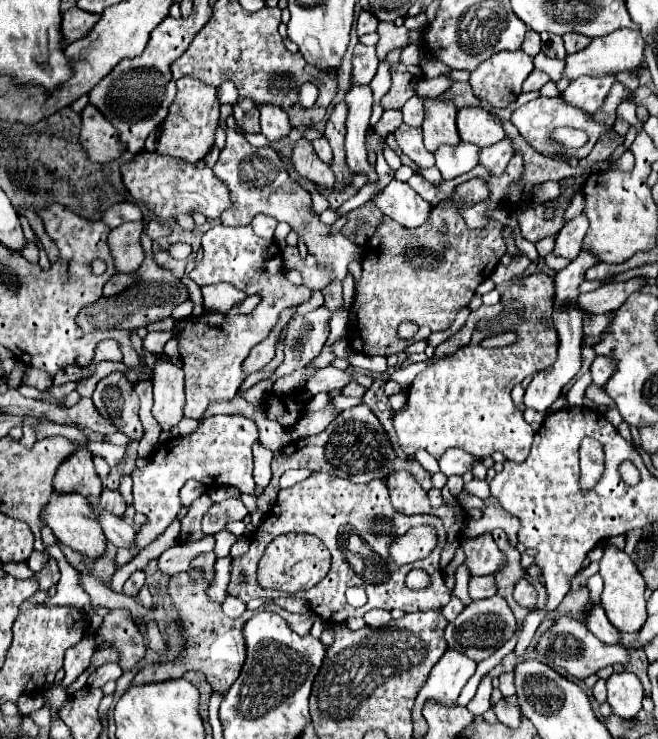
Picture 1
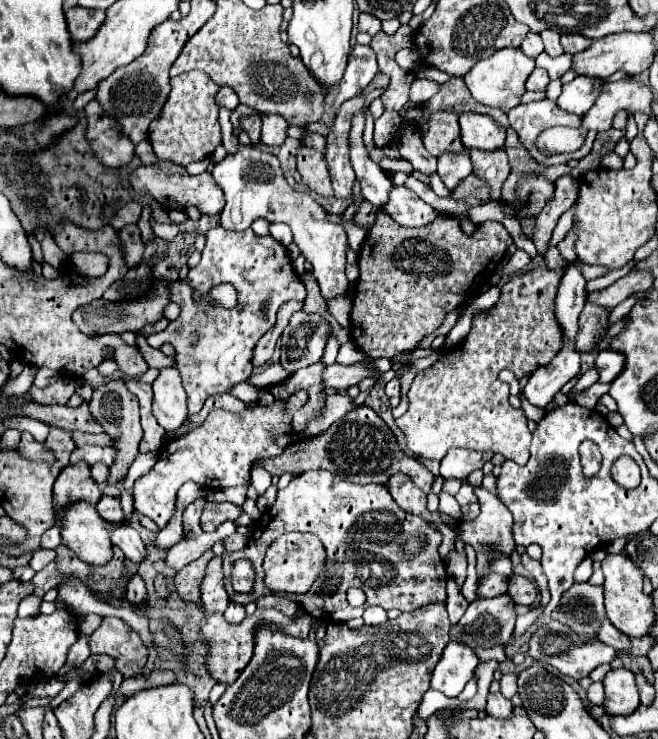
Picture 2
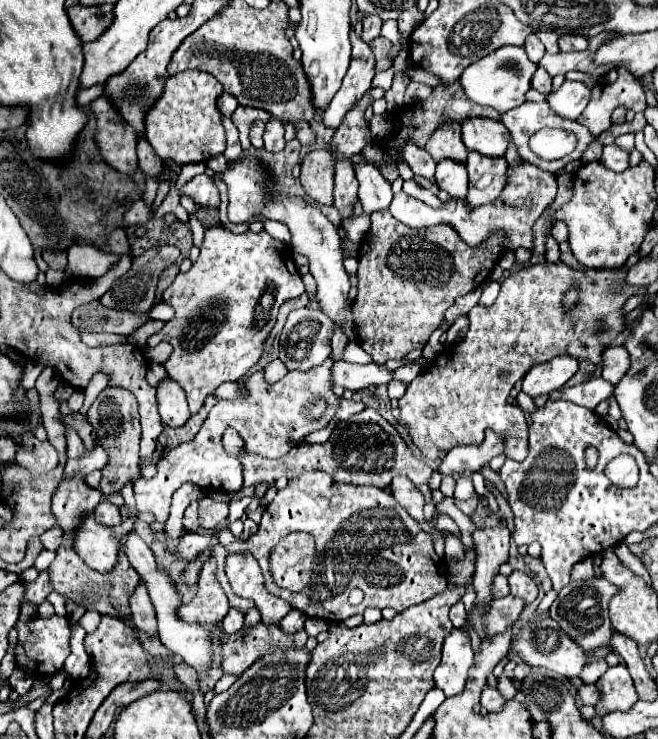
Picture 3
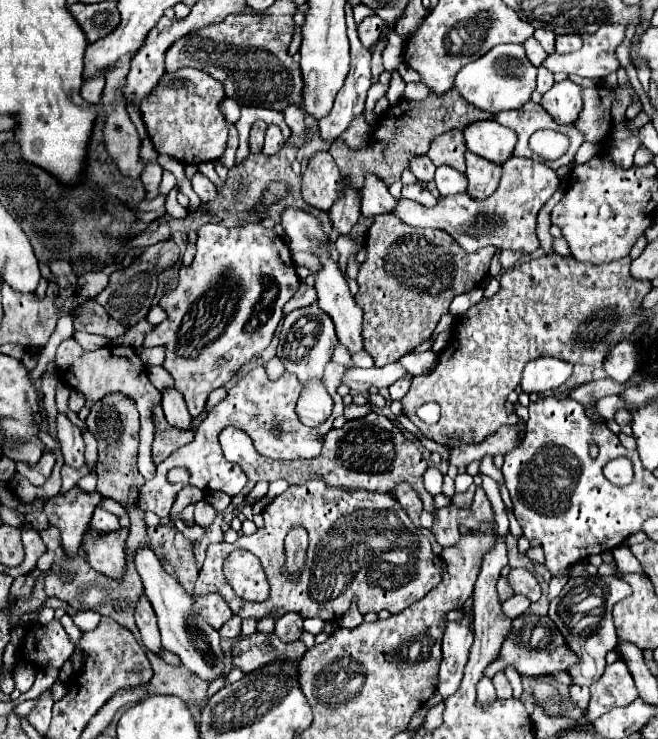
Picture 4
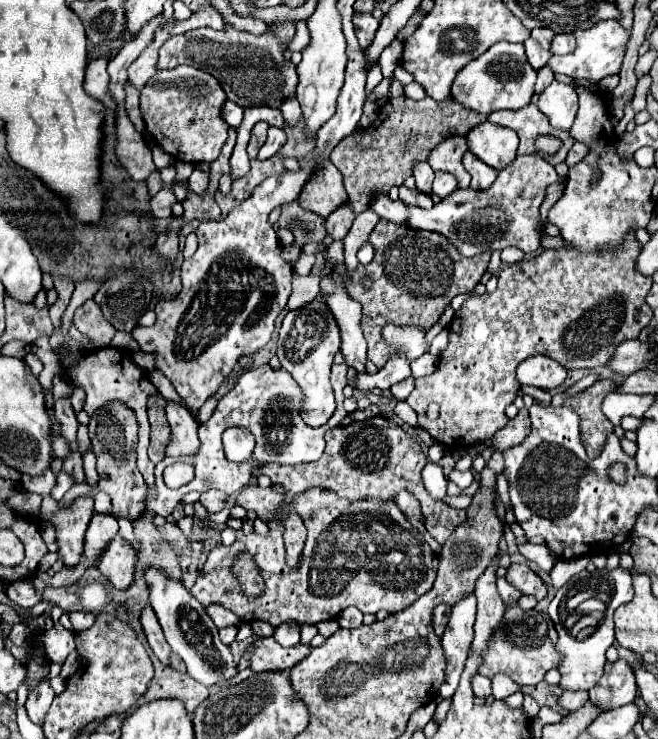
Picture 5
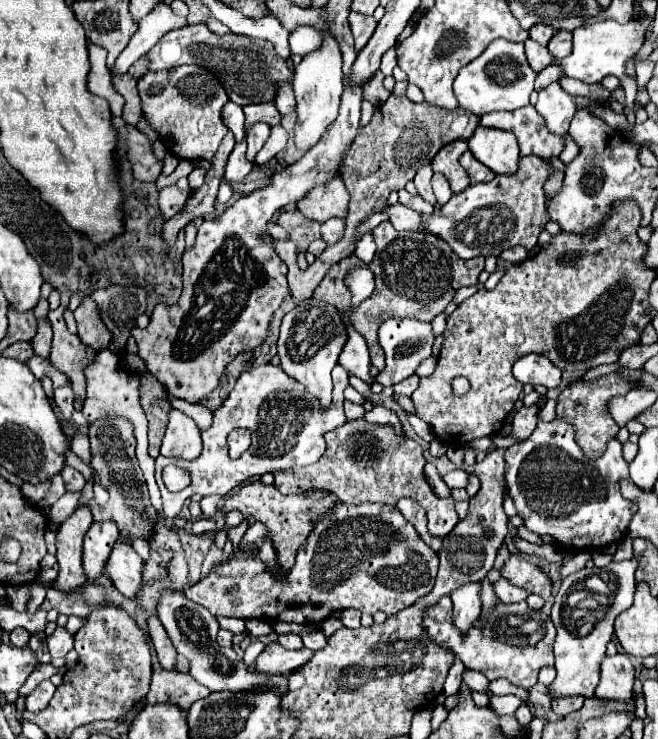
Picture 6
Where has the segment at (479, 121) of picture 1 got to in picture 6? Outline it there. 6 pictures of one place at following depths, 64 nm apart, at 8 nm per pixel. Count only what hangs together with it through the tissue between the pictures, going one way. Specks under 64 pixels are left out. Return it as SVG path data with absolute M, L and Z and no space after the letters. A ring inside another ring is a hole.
M478 126L468 140L470 152L494 174L512 174L518 170L518 142L510 130Z

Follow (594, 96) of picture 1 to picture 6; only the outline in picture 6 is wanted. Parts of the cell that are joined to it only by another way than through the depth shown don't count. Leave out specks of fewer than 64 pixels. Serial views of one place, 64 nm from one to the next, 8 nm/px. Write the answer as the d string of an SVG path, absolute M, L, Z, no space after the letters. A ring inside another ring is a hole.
M552 82L550 86L538 92L536 110L544 116L550 132L566 134L576 114L576 102L574 96L560 86L560 82Z

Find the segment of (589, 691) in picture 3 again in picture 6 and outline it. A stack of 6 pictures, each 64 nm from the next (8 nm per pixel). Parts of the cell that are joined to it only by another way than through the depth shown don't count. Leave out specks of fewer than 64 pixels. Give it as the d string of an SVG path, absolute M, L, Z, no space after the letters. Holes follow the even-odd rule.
M574 696L574 698L554 698L552 710L554 710L556 716L566 716L570 712L580 710L582 704L584 704L584 698L578 698L578 696Z

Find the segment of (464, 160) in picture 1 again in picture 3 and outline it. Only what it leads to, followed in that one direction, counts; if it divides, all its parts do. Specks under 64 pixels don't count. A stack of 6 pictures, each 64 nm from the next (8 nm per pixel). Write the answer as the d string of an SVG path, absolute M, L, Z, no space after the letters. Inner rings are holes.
M442 160L436 166L436 184L454 198L464 198L468 192L468 172L464 162Z

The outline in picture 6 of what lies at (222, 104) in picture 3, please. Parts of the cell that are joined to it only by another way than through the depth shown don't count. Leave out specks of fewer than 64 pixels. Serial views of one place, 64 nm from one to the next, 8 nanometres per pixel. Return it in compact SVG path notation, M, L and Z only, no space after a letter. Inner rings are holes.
M228 102L222 108L222 118L224 118L224 124L228 126L228 130L234 132L236 142L240 142L244 138L244 112L242 112L242 108L234 102Z

